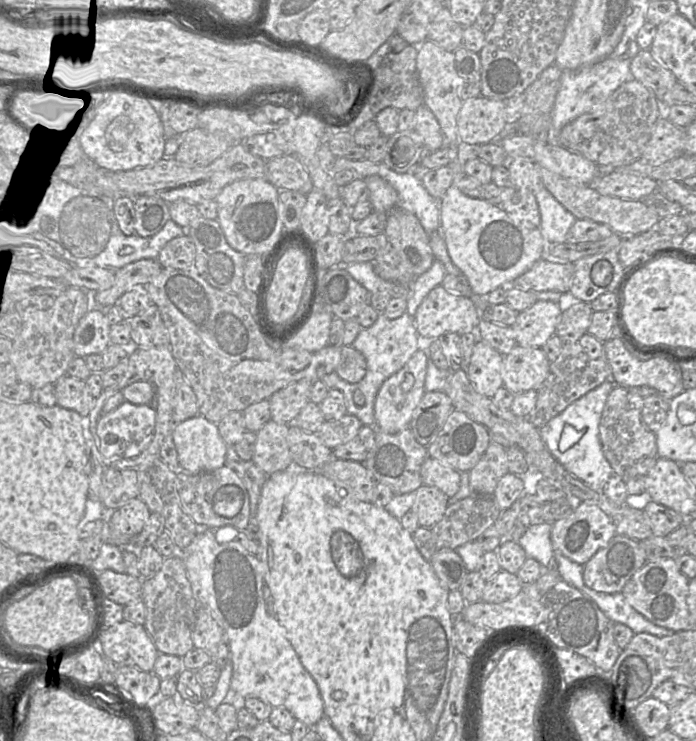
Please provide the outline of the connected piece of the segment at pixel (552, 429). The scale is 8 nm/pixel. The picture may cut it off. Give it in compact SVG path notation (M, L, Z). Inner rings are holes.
M605 381L575 400L559 415L538 429L546 448L565 470L581 480L587 487L598 492L614 475L609 462L604 456L599 439L601 415L613 386L613 383Z

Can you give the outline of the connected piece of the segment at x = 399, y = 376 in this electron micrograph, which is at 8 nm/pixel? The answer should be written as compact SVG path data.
M418 350L399 371L382 383L373 405L377 430L394 434L408 427L412 414L425 393L427 364L427 354L423 350Z

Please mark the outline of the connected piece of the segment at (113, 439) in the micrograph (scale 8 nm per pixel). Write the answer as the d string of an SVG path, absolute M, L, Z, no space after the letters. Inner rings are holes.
M124 402L116 409L100 417L96 424L95 442L104 458L135 457L151 443L156 424L156 410L151 405L135 405Z

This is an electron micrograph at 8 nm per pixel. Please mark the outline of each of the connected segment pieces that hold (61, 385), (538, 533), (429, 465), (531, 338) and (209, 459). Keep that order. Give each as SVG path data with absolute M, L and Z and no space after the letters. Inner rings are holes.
M63 375L54 383L56 405L75 411L82 417L89 415L96 404L85 381Z
M551 524L529 526L518 540L526 555L535 559L544 570L555 566L555 551L550 537Z
M427 458L421 467L423 485L436 487L448 498L453 497L460 487L460 472L456 469Z
M541 300L519 312L511 326L516 343L523 347L541 348L555 335L561 313L559 303Z
M197 415L175 425L172 437L182 471L198 474L225 466L229 446L222 439L217 424L210 422L202 415Z

